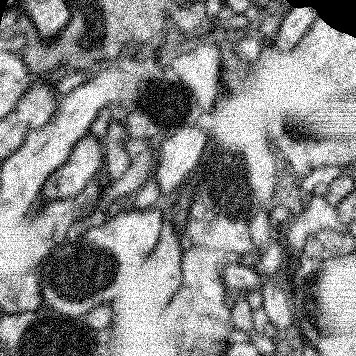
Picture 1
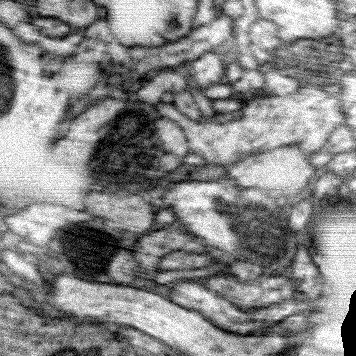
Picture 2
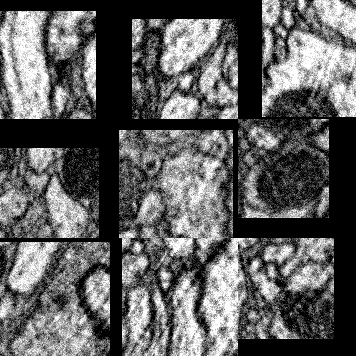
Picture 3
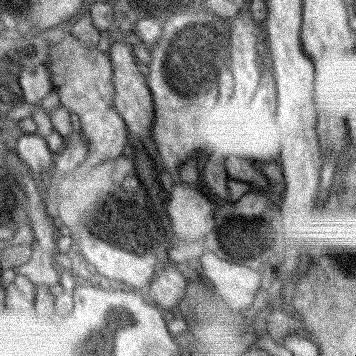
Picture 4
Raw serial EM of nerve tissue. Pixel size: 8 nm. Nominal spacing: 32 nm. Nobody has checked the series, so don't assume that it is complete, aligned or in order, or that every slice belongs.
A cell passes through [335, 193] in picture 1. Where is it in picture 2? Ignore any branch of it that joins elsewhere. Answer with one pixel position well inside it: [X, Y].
[53, 27]

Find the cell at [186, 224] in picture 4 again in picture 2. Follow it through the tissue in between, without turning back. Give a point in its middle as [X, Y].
[121, 213]

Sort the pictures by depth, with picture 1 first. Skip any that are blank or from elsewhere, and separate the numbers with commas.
1, 4, 3, 2

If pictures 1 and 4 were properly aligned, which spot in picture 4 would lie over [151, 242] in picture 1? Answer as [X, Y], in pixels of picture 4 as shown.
[159, 130]

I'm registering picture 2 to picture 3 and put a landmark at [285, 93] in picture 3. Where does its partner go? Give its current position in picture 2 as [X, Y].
[14, 63]

